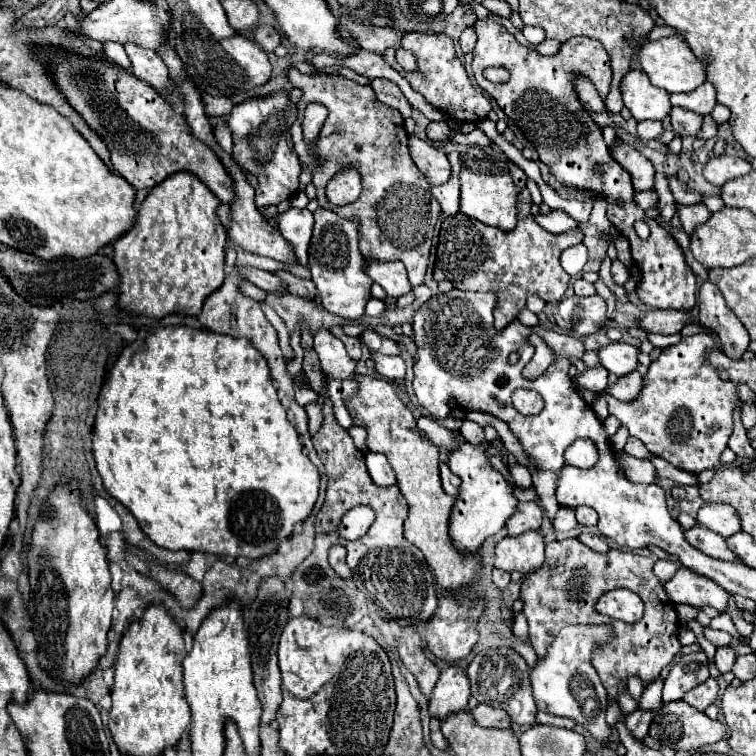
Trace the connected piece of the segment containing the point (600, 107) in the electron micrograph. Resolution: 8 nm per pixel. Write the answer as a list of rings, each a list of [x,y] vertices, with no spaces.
[[[578,78],[578,80],[576,80],[576,90],[578,90],[578,96],[580,96],[582,104],[586,104],[586,108],[588,108],[590,112],[596,112],[596,114],[606,112],[606,106],[604,106],[604,102],[600,100],[600,96],[598,96],[598,92],[596,92],[596,88],[592,86],[590,80]]]

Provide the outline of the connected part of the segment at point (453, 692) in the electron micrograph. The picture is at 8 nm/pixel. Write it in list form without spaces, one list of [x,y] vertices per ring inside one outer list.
[[[450,666],[442,670],[436,688],[430,696],[430,716],[446,718],[452,712],[466,710],[470,700],[470,682],[466,678],[466,670],[460,666]]]

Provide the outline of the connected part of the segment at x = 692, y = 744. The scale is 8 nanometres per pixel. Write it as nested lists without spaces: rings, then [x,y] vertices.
[[[678,700],[678,702],[664,704],[654,714],[648,734],[652,738],[656,738],[662,746],[668,746],[672,750],[696,750],[700,746],[706,746],[706,744],[712,744],[712,742],[718,742],[720,738],[724,738],[728,734],[728,728],[726,728],[726,724],[722,724],[718,720],[710,720],[704,712],[698,712],[684,700]]]

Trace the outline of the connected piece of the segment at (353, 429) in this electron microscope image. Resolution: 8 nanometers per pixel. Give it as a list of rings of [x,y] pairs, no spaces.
[[[350,426],[348,432],[350,432],[354,444],[356,444],[360,450],[366,452],[366,450],[368,450],[368,448],[366,448],[366,428],[362,428],[362,426]]]

